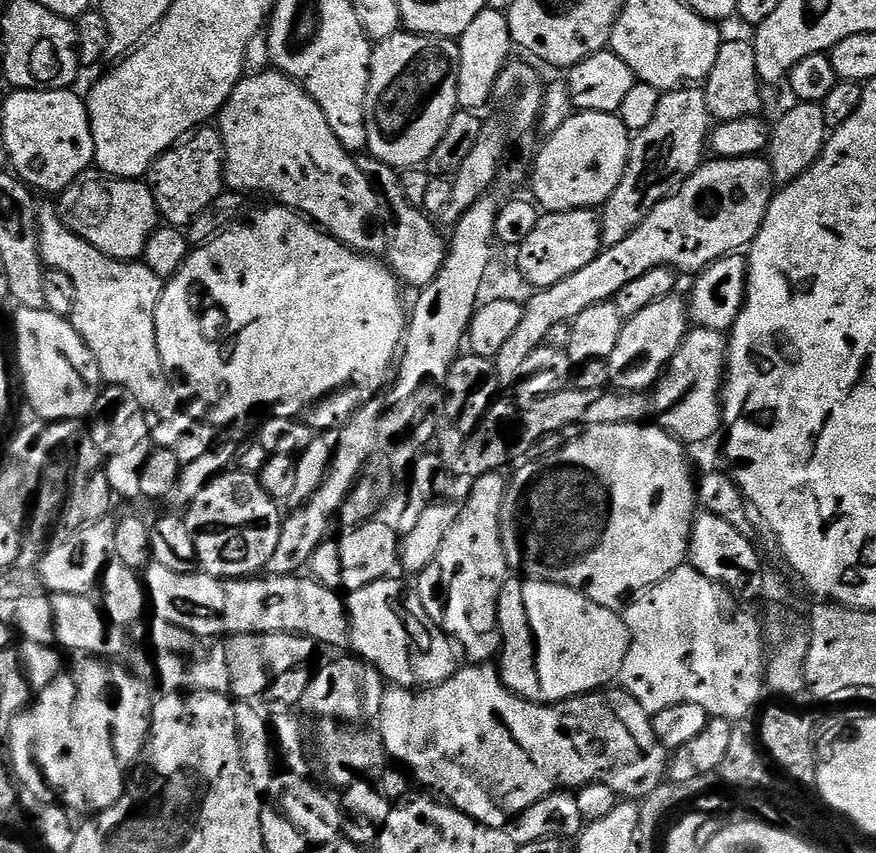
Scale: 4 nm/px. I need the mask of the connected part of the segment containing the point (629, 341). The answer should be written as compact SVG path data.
M679 294L662 298L646 306L646 310L638 310L634 318L625 320L624 329L618 334L618 346L614 346L608 355L611 383L625 392L647 393L664 375L689 331L688 306L685 297L682 298Z

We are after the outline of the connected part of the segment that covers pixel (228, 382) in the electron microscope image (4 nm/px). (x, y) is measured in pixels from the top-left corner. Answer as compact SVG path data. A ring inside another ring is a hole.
M272 206L276 208L268 208L265 212L260 212L253 218L249 224L233 223L224 229L218 236L212 237L207 244L193 247L189 251L188 257L184 260L184 265L176 271L175 276L171 277L163 285L160 298L156 302L156 341L158 342L158 354L162 358L162 366L164 367L164 375L168 377L172 391L175 392L177 400L180 401L183 411L192 416L196 420L200 420L204 424L213 426L221 426L220 424L232 424L235 420L240 420L243 416L248 416L251 412L256 412L259 408L269 408L272 416L281 416L282 418L290 418L291 420L301 420L304 424L309 424L313 430L328 430L324 428L339 429L344 421L352 417L353 412L357 412L364 403L373 399L377 395L376 390L383 384L388 366L397 359L398 353L402 348L402 341L406 331L406 308L400 305L400 291L402 285L396 276L388 267L387 263L378 261L371 255L363 252L354 252L347 248L345 244L340 243L327 232L321 230L315 223L309 222L301 213L294 212L290 208L283 206Z

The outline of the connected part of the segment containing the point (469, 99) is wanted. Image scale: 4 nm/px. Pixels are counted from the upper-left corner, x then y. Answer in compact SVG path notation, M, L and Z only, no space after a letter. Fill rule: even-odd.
M485 6L466 26L466 30L458 37L460 46L460 69L458 70L458 105L464 110L480 110L489 99L493 99L498 82L498 74L502 74L504 65L509 63L514 52L508 17L505 13Z

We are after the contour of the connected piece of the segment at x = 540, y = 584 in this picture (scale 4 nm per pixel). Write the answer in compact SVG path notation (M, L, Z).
M512 578L505 583L499 603L498 632L502 637L502 651L498 657L498 671L507 688L536 704L557 704L559 700L584 696L587 692L598 692L615 685L632 641L623 615L617 609L590 602L590 598L573 588L545 580L520 580Z

